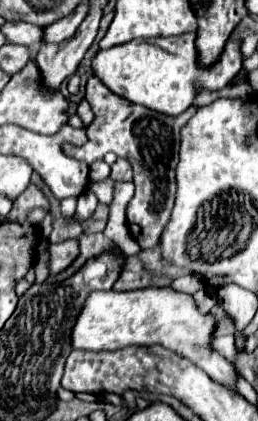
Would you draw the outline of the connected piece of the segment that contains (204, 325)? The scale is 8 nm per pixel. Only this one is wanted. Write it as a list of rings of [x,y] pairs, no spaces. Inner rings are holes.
[[[142,288],[130,292],[92,292],[72,328],[72,348],[74,350],[120,350],[126,346],[152,346],[160,344],[188,360],[210,374],[222,386],[236,390],[238,374],[236,370],[224,370],[224,358],[208,348],[212,338],[214,318],[210,314],[200,314],[194,306],[192,296],[174,292],[172,288]]]

